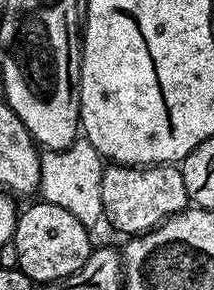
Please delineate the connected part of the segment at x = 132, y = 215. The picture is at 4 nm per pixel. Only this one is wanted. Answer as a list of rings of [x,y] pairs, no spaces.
[[[110,165],[102,172],[102,185],[100,187],[104,196],[104,209],[102,214],[105,222],[111,223],[118,231],[123,231],[123,236],[133,237],[143,235],[153,227],[159,227],[166,219],[178,215],[187,210],[190,198],[188,189],[184,189],[184,177],[181,166],[178,165],[155,165],[153,167],[123,167],[121,165]]]

